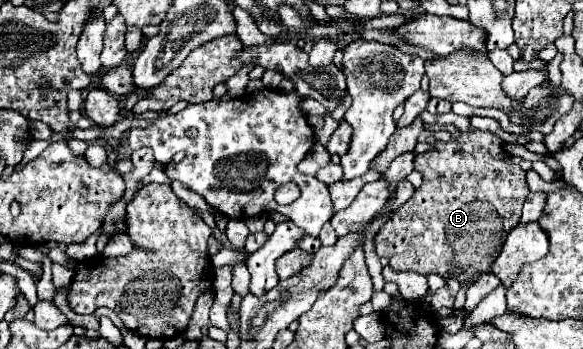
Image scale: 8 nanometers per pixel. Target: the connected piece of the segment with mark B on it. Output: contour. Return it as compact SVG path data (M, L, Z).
M471 127L469 131L461 131L459 137L451 137L449 141L435 141L431 145L431 149L427 153L421 153L415 157L415 171L421 173L423 177L423 185L413 193L413 197L393 215L393 219L389 219L381 231L377 233L375 237L375 251L381 255L381 257L387 257L389 259L389 265L397 271L419 271L421 275L429 275L429 273L437 273L441 277L455 277L457 281L473 281L475 277L479 277L479 273L485 273L489 271L491 267L491 261L495 261L495 257L499 255L499 249L503 247L503 241L507 237L507 233L519 223L519 217L521 217L521 207L529 195L529 187L527 187L526 173L518 165L510 165L505 162L505 155L507 151L501 146L500 138L491 133L490 131L481 131L474 127Z

